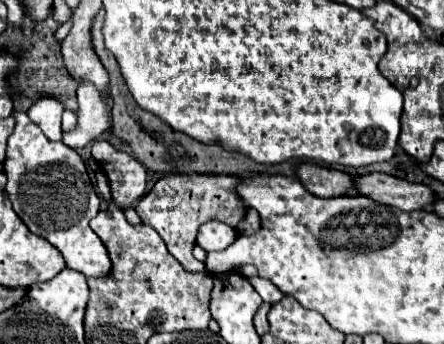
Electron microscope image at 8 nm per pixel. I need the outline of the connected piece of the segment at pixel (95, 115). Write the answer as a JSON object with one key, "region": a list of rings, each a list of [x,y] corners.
{"region":[[[81,80],[81,86],[77,88],[77,104],[77,124],[61,138],[73,150],[85,148],[111,128],[109,112],[113,108],[113,98],[109,84],[101,90],[91,80]]]}

